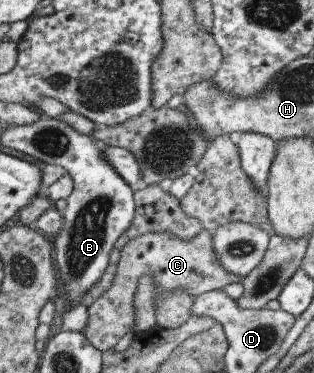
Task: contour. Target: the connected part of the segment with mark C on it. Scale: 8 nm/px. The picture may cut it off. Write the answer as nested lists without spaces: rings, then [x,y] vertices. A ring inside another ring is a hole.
[[[203,229],[193,239],[181,239],[167,231],[146,233],[125,244],[120,249],[117,271],[110,288],[97,298],[88,308],[88,322],[82,334],[87,341],[102,353],[111,351],[129,332],[133,332],[136,322],[134,297],[140,278],[150,275],[154,279],[153,310],[157,298],[172,291],[188,291],[191,297],[221,289],[242,279],[224,272],[212,252],[212,231]]]

